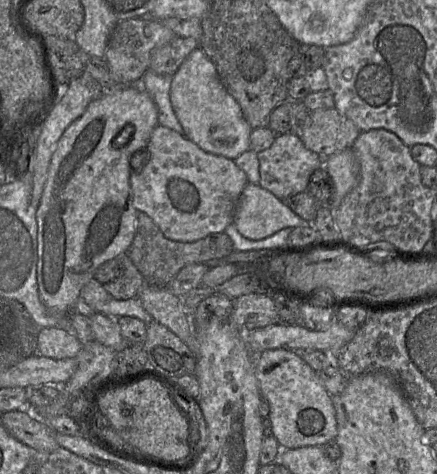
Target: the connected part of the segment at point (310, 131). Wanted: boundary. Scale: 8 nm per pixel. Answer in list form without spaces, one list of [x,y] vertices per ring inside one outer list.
[[[334,107],[311,111],[300,139],[308,149],[331,156],[352,148],[360,133],[355,123]]]

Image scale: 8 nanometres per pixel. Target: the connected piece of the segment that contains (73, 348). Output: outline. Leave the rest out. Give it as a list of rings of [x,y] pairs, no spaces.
[[[43,327],[38,337],[38,354],[52,358],[76,358],[83,344],[76,335],[57,327]]]

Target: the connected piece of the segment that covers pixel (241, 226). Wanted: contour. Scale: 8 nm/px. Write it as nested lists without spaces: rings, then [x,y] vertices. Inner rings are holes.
[[[250,182],[245,186],[239,197],[234,211],[233,223],[242,236],[254,241],[267,238],[283,228],[304,227],[313,224],[298,216],[284,201],[277,198],[273,193],[259,184]]]

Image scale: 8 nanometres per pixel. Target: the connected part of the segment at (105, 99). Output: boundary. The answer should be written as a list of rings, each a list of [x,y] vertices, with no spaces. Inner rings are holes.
[[[130,85],[117,91],[105,91],[103,95],[94,99],[86,109],[85,113],[74,121],[63,133],[57,148],[52,156],[48,179],[41,197],[41,202],[37,210],[37,239],[38,239],[38,265],[37,265],[37,283],[38,292],[43,305],[48,311],[74,310],[74,305],[80,297],[80,291],[92,278],[96,270],[104,263],[114,259],[120,254],[127,253],[136,234],[136,219],[138,211],[133,206],[133,195],[130,187],[130,176],[132,168],[130,159],[133,154],[141,149],[145,149],[149,143],[153,130],[159,125],[158,109],[151,96],[142,88],[142,85]],[[115,139],[121,139],[121,146],[115,144]]]

